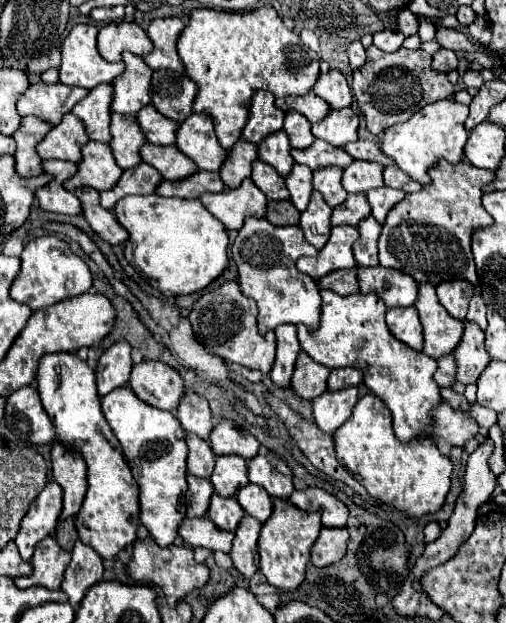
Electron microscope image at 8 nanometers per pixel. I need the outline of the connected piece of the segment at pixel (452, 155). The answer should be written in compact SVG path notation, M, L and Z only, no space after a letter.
M441 99L437 103L425 105L419 113L415 113L407 123L397 123L383 133L381 153L395 161L411 179L419 181L421 185L429 183L427 169L437 163L437 159L447 159L451 163L463 161L463 147L467 141L465 119L469 115L469 107L457 103L455 99Z

